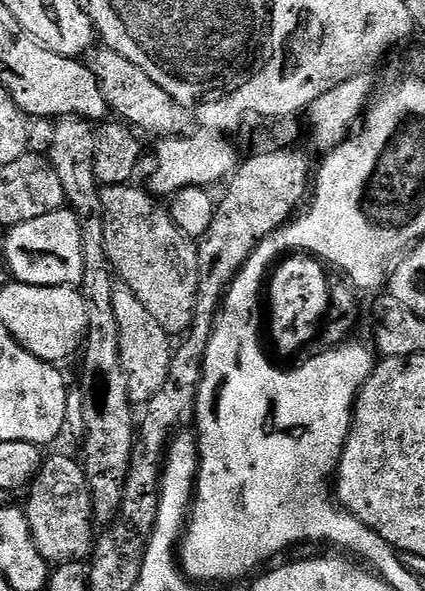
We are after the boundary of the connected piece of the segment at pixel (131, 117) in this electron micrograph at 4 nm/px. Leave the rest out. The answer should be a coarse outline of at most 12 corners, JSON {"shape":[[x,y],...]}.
{"shape":[[115,50],[89,55],[109,107],[160,138],[185,131],[185,110]]}

